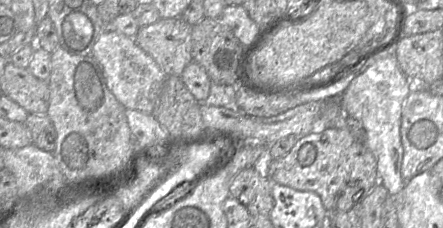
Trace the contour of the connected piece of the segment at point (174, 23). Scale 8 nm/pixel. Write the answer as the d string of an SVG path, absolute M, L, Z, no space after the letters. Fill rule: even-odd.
M182 17L160 18L153 24L140 27L134 39L137 45L156 61L167 76L181 76L185 67L193 61L192 27Z

